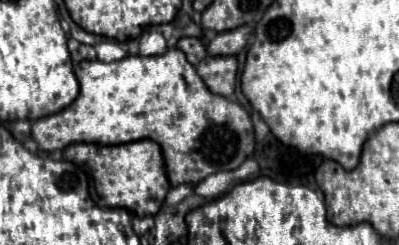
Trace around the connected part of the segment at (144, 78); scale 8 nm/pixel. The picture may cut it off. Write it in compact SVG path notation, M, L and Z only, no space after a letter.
M170 48L162 56L126 56L110 64L100 60L82 60L74 72L80 82L80 96L72 102L72 106L36 120L32 128L32 138L44 152L62 150L74 142L116 146L148 138L162 146L172 186L178 186L180 182L200 182L220 170L234 170L254 152L254 128L250 114L238 102L212 94L200 78L194 82L194 74L186 80L186 76L180 74L184 72L184 54L178 48Z

